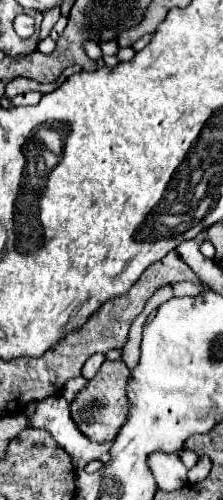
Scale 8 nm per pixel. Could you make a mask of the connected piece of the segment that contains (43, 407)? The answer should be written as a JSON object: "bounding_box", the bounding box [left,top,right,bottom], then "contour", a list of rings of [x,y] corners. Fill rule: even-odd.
{"bounding_box":[28,394,112,470],"contour":[[[62,394],[38,402],[36,412],[28,416],[28,420],[28,426],[46,428],[54,436],[54,440],[70,454],[76,470],[82,470],[88,462],[100,458],[102,454],[108,454],[112,446],[112,442],[96,444],[78,432],[74,420],[70,418],[70,404]]]}

